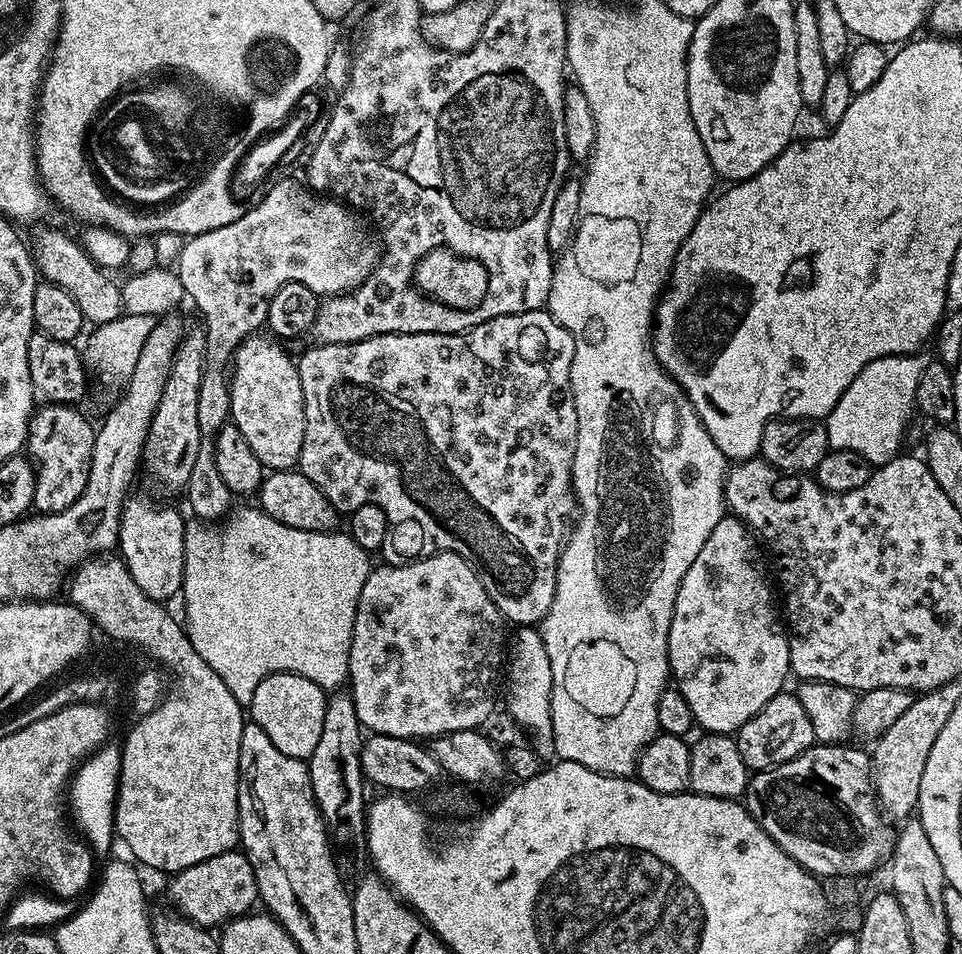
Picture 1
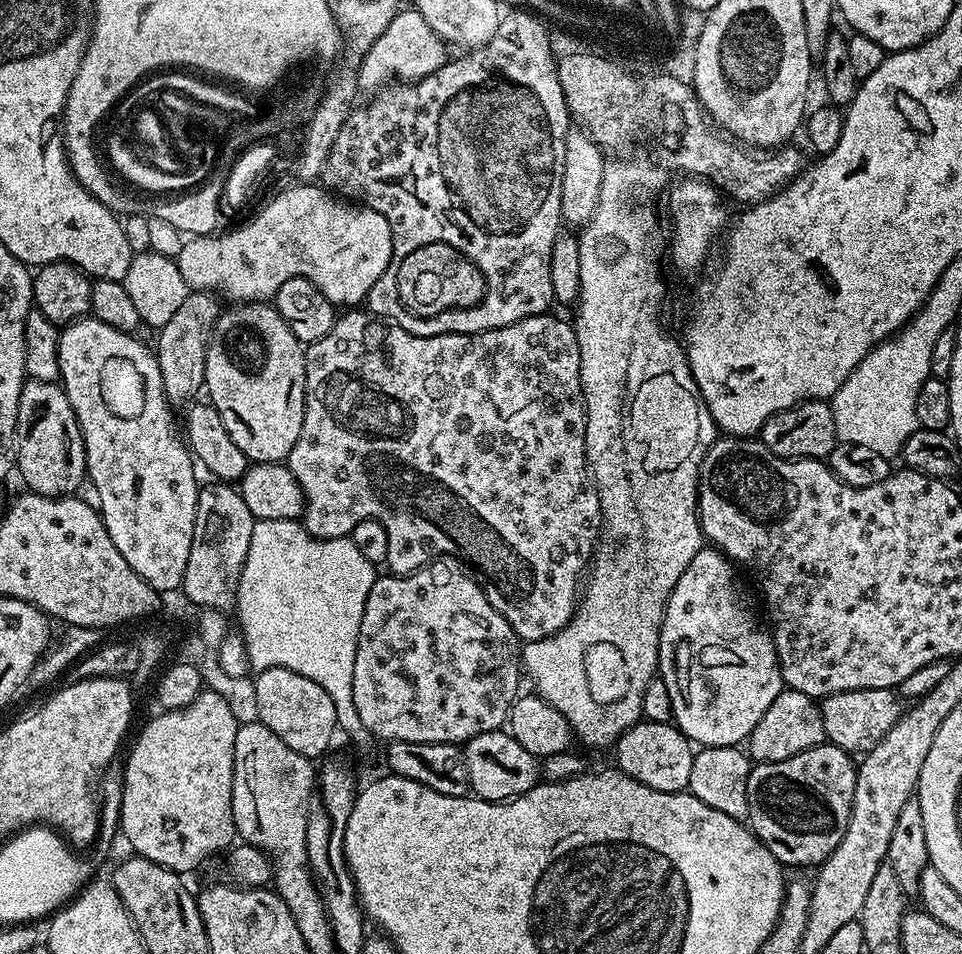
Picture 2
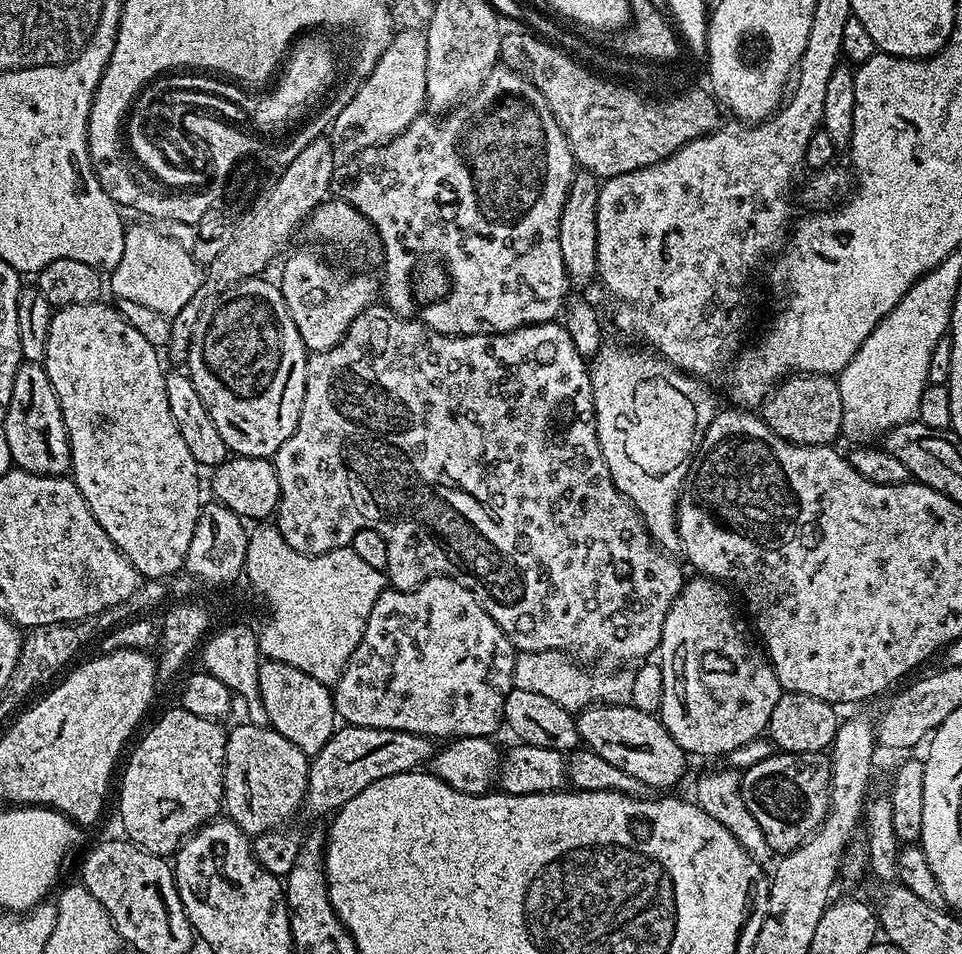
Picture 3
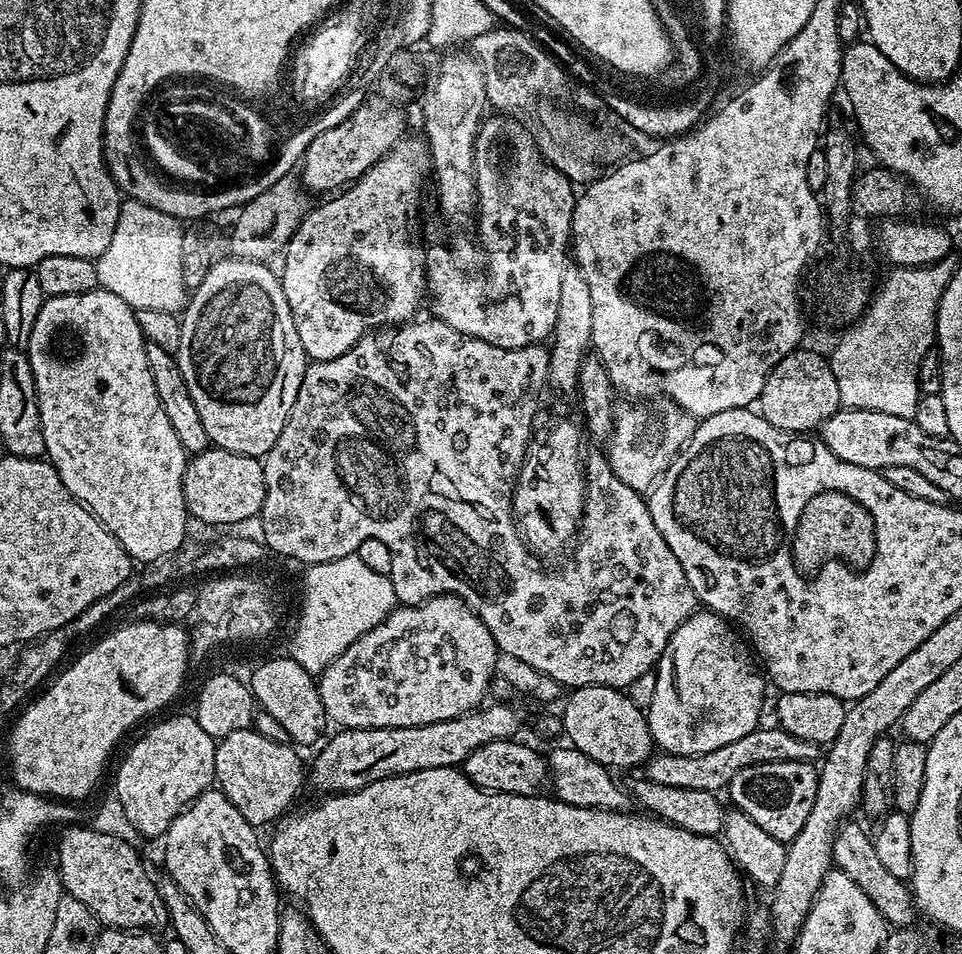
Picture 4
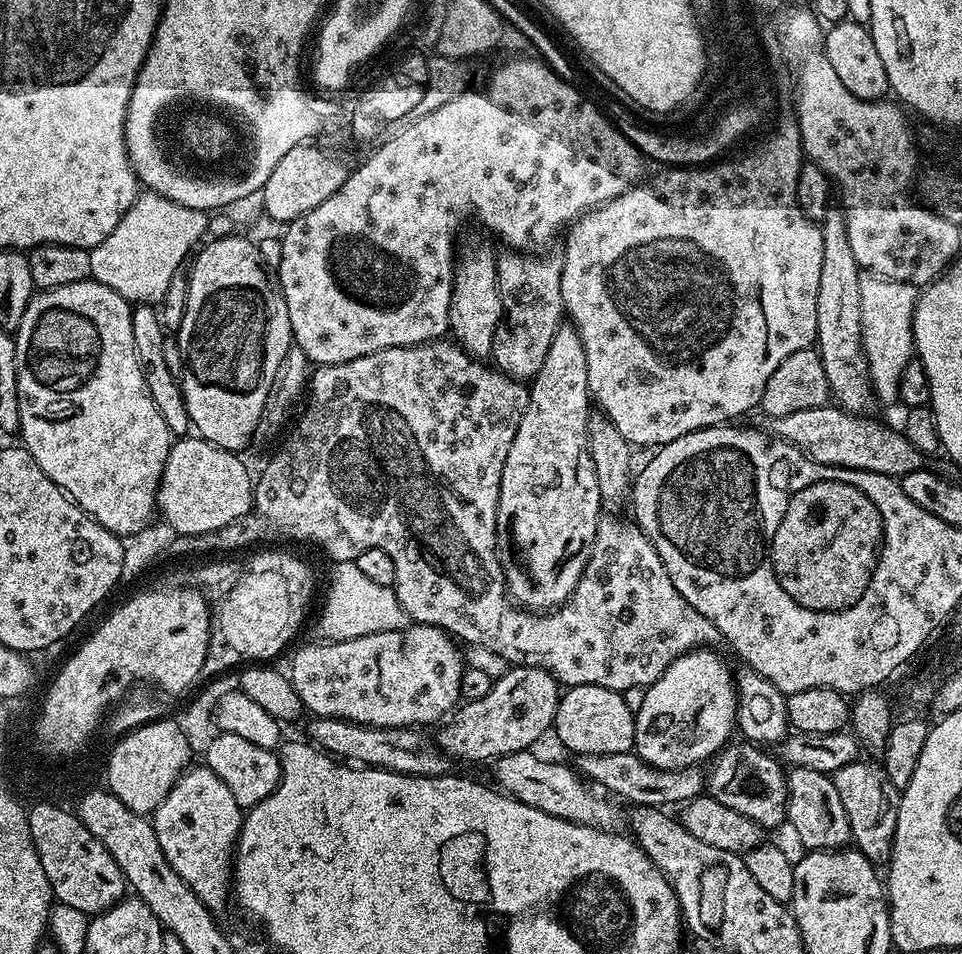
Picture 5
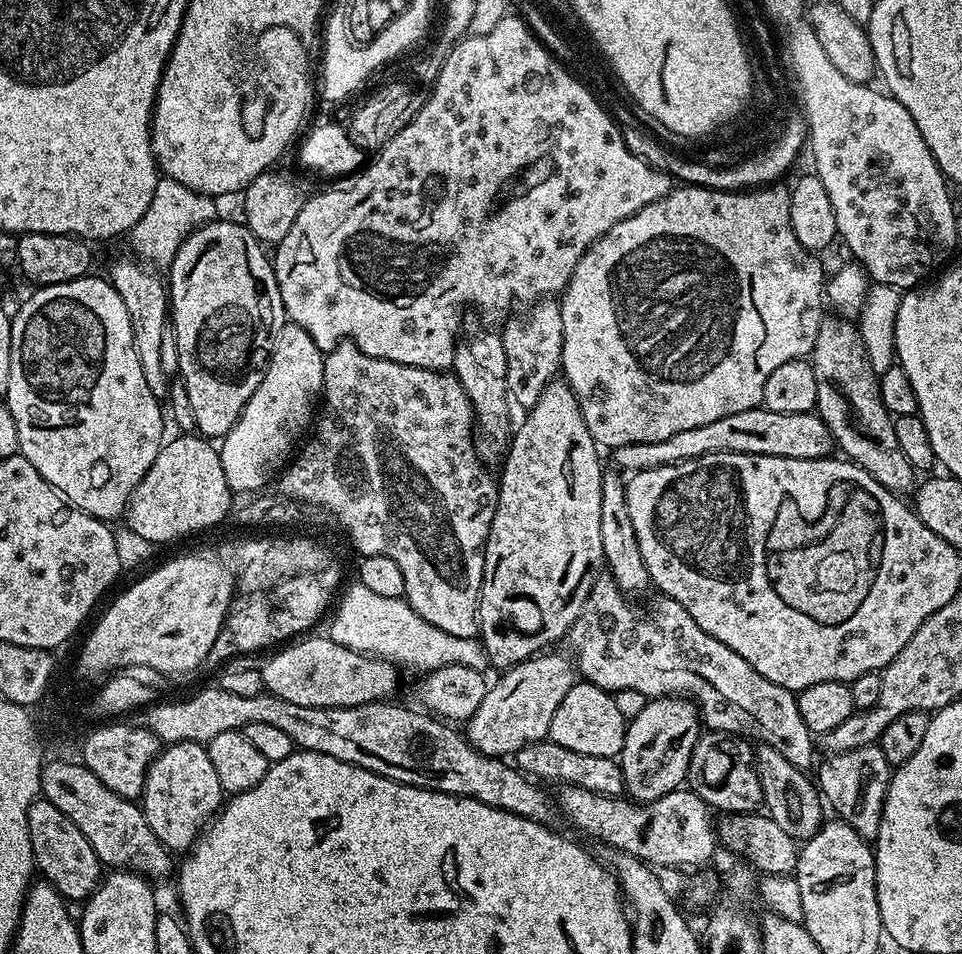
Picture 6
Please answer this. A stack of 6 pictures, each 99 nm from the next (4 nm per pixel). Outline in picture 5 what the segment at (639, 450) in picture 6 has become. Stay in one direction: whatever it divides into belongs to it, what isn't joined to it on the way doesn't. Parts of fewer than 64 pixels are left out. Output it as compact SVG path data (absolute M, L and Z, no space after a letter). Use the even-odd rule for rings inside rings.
M825 406L798 410L771 421L771 435L799 448L805 456L812 457L820 464L835 468L853 468L859 472L873 472L883 476L899 478L925 467L926 457L917 450L903 431L887 428L867 415L853 414L839 406Z

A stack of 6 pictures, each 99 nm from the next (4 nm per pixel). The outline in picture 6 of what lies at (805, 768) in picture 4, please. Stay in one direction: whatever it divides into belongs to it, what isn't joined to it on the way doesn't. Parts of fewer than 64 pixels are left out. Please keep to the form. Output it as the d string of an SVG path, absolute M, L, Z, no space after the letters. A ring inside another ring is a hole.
M705 731L690 754L687 787L720 814L756 812L764 803L762 782L756 773L753 745L743 735Z

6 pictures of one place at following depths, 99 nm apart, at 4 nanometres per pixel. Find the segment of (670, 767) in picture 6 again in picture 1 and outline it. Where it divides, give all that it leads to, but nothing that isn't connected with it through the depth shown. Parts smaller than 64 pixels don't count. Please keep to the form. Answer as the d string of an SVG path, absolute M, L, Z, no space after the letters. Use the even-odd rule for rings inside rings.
M725 514L718 526L710 530L710 538L706 538L702 550L698 550L698 558L694 558L690 570L686 570L686 578L682 578L682 586L678 586L670 622L668 666L675 688L690 705L693 721L699 727L701 724L705 733L739 732L740 727L770 702L770 698L785 691L787 684L784 683L790 680L786 624L778 607L773 581L770 576L768 581L764 573L760 552L761 545L748 525L737 516Z

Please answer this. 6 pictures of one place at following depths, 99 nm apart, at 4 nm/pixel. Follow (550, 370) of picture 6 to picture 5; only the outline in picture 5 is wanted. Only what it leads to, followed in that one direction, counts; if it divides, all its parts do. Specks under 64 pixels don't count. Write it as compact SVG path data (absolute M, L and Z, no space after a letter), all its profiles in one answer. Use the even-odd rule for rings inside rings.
M508 254L498 260L500 296L504 300L504 316L496 327L491 359L495 367L513 380L521 382L536 376L542 370L542 361L550 342L559 330L565 315L562 302L563 255ZM561 316L561 317L560 317ZM496 360L496 361L495 361Z

